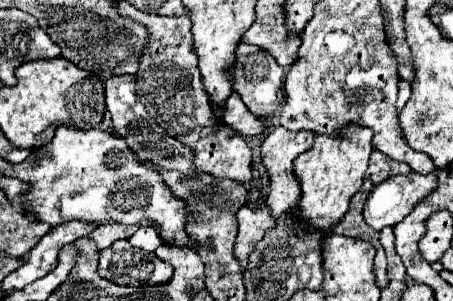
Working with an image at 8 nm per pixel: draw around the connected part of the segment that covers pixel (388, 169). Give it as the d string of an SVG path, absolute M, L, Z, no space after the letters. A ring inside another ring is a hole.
M373 151L371 153L371 163L369 163L369 169L367 169L367 177L375 185L383 183L385 179L389 179L393 175L407 175L407 173L411 173L409 165L393 161L387 155L381 155L381 151Z

